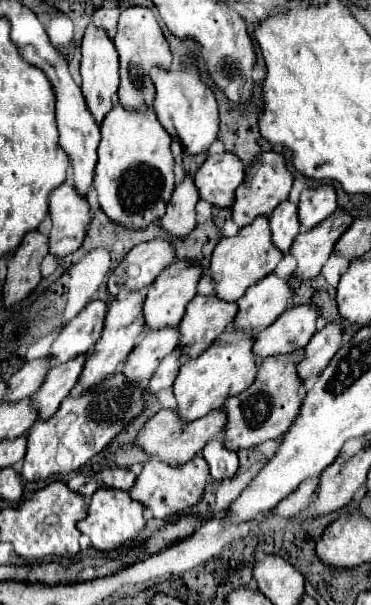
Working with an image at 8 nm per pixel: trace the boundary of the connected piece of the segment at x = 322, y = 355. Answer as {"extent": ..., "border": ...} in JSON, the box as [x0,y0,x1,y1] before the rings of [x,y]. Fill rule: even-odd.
{"extent":[298,324,342,382],"border":[[[326,324],[322,330],[318,330],[312,340],[304,346],[304,356],[298,362],[298,378],[302,382],[308,382],[316,378],[332,360],[336,350],[342,344],[342,328],[336,324]]]}

